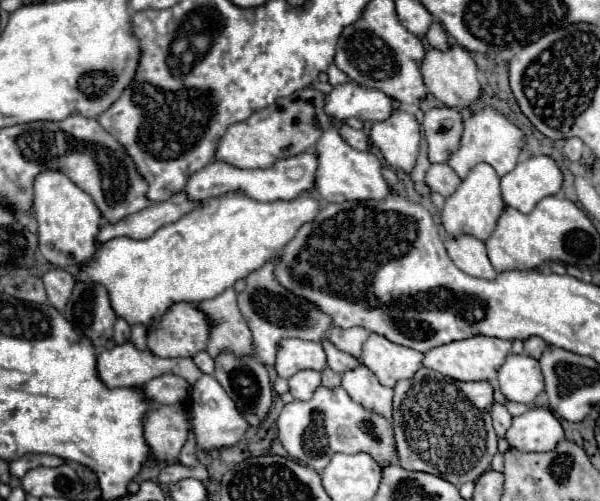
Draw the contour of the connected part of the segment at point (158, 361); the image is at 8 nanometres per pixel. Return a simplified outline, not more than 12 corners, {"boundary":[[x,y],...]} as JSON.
{"boundary":[[130,342],[98,352],[108,388],[138,388],[162,374],[192,386],[192,358],[158,358]]}

